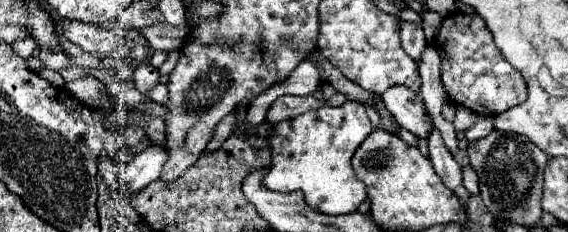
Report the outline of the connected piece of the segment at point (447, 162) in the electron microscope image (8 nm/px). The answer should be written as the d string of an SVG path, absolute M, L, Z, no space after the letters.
M431 120L429 136L427 136L427 148L429 148L429 160L433 162L435 172L441 176L445 186L451 188L461 198L461 202L467 202L469 194L461 184L461 166L453 160L453 156L447 150L447 146L441 138L441 132L435 128L433 120Z

